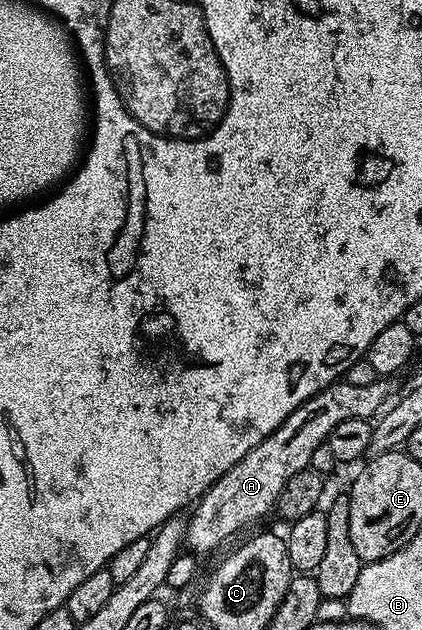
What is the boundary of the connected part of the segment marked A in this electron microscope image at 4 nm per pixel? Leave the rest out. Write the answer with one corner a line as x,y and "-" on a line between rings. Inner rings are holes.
340,380
332,382
330,386
301,403
268,438
261,440
261,444
257,444
253,452
233,464
233,468
229,468
229,472
225,472
225,476
216,480
202,498
194,503
190,511
191,518
186,519
186,545
196,555
202,556
217,549
222,542
229,541
250,522
272,513
275,510
275,501
281,496
281,488
285,488
289,476
297,476
297,472
310,467
313,448
324,445
333,428
341,424
341,420
371,420
384,409
388,401
386,398
391,394
391,386
387,382
390,381
377,380
373,384
358,386

